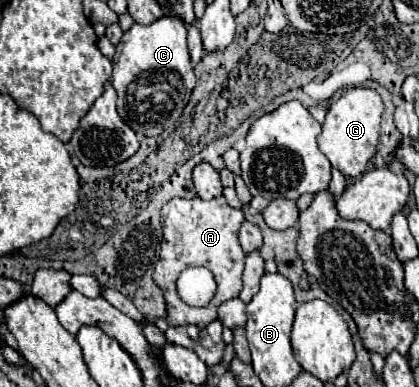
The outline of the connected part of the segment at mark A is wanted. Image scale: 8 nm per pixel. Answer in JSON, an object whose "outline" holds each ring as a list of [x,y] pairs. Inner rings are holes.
{"outline":[[[199,197],[193,199],[171,199],[161,209],[161,227],[163,227],[163,241],[161,241],[161,255],[155,265],[153,281],[163,289],[165,303],[167,303],[167,321],[171,325],[199,325],[207,327],[211,321],[217,319],[217,307],[233,297],[239,297],[243,283],[243,265],[245,253],[239,245],[237,231],[243,223],[243,211],[233,209],[227,205],[225,197],[215,197],[211,201],[203,201]],[[203,265],[213,271],[217,281],[217,293],[213,297],[213,307],[187,307],[177,291],[175,281],[185,267]]]}

